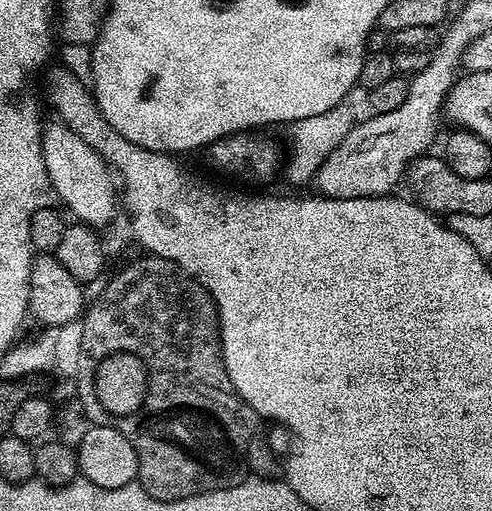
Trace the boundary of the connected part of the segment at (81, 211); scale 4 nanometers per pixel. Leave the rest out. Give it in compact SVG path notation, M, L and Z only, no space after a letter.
M58 121L48 122L43 128L43 170L52 182L58 202L63 202L78 222L86 223L92 229L100 229L114 221L117 179L112 168L103 156L85 145L73 129Z

